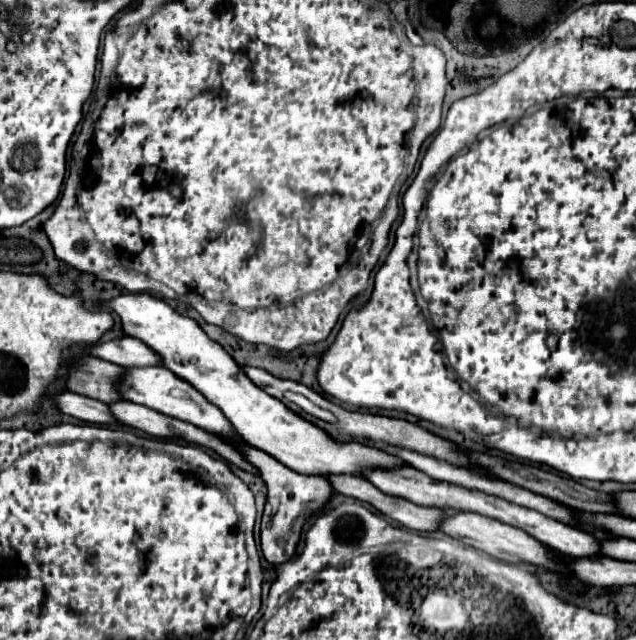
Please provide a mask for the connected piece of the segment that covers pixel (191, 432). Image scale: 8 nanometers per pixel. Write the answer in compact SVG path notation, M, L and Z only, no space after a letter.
M116 401L116 403L110 403L108 407L110 407L110 411L114 413L114 417L116 417L122 425L134 427L134 429L138 429L138 431L144 431L144 433L152 435L152 437L170 437L170 439L178 437L178 439L186 439L186 441L190 441L190 443L198 443L198 445L210 447L210 449L214 449L216 453L220 453L226 461L238 465L240 469L246 469L246 471L250 471L250 473L256 473L256 469L254 469L240 453L236 453L236 449L234 449L232 445L224 443L224 441L222 441L220 437L216 437L214 433L208 433L208 431L204 431L204 429L196 429L194 425L188 425L188 423L184 423L184 421L176 421L174 417L156 413L156 411L148 409L148 407L142 407L142 405L136 405L136 403L128 403L128 401Z

